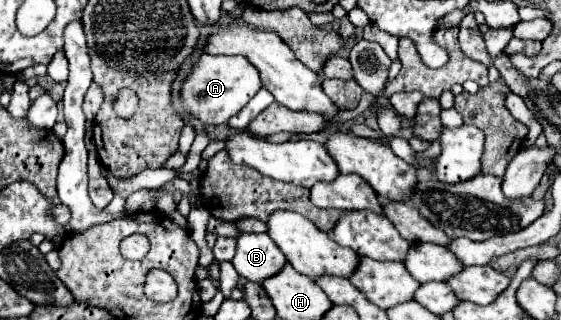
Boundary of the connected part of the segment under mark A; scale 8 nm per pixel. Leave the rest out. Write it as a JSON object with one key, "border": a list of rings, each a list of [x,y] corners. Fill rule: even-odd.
{"border":[[[202,54],[188,76],[182,82],[180,102],[186,114],[200,120],[202,124],[224,124],[230,116],[234,116],[248,100],[262,88],[258,70],[248,64],[242,56],[210,56]]]}

